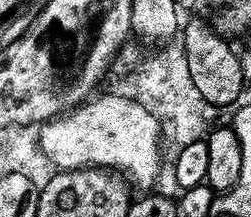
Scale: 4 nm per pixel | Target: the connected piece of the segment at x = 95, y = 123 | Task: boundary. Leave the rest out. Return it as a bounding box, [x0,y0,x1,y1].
[37,92,163,189]

